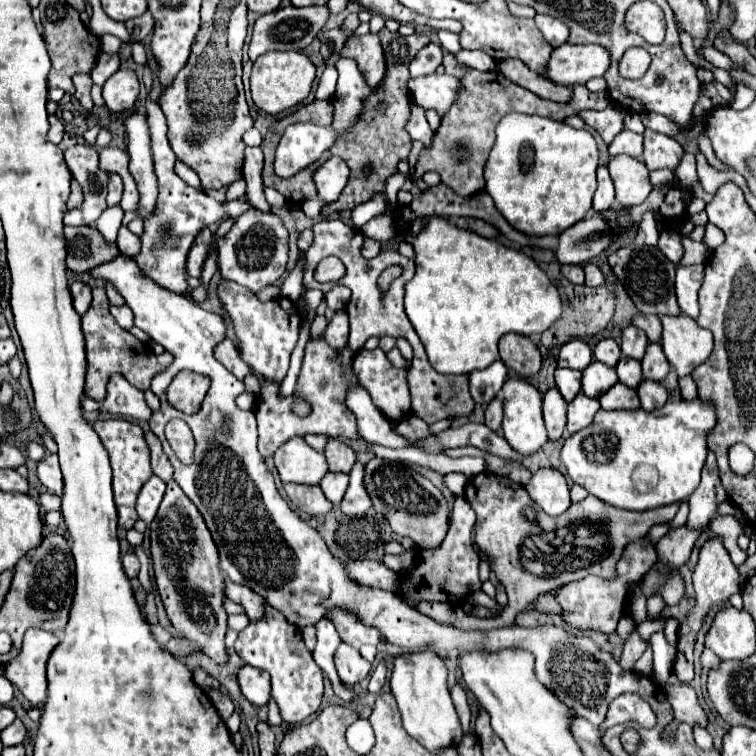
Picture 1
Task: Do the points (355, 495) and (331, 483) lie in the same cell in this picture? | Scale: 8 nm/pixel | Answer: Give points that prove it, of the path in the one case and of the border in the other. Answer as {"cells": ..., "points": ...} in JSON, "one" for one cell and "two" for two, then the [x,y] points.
{"cells":"two","points":[[337,505],[340,504],[342,498],[344,498],[346,490],[348,489],[349,474]]}

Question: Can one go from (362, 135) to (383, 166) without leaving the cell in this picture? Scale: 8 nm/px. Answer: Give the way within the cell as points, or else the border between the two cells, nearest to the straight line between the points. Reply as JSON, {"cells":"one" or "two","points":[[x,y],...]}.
{"cells":"one","points":[[369,151]]}

